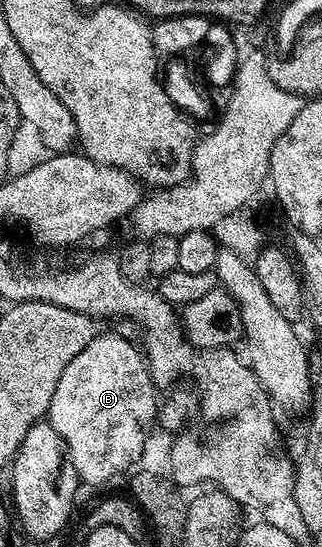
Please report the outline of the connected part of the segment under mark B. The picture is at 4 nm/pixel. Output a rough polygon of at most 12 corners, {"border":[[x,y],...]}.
{"border":[[113,331],[63,367],[47,420],[84,484],[139,460],[159,417]]}

